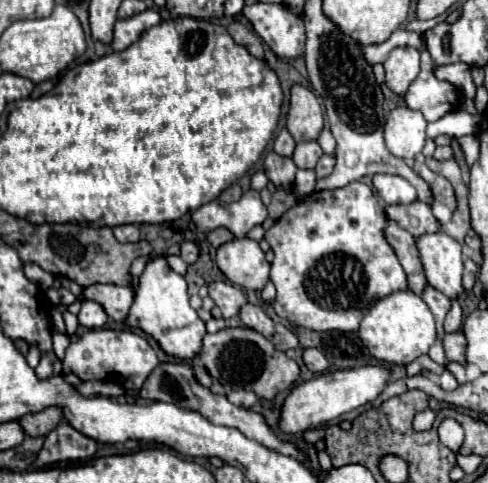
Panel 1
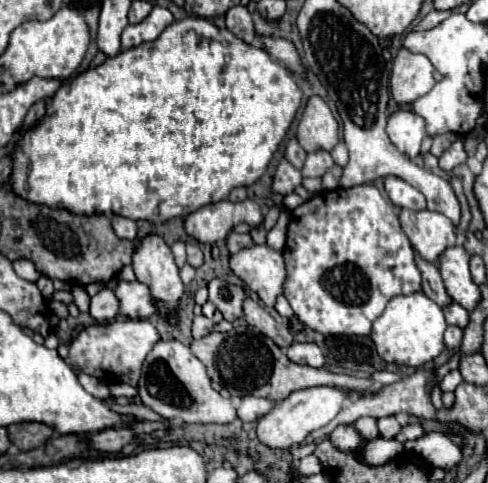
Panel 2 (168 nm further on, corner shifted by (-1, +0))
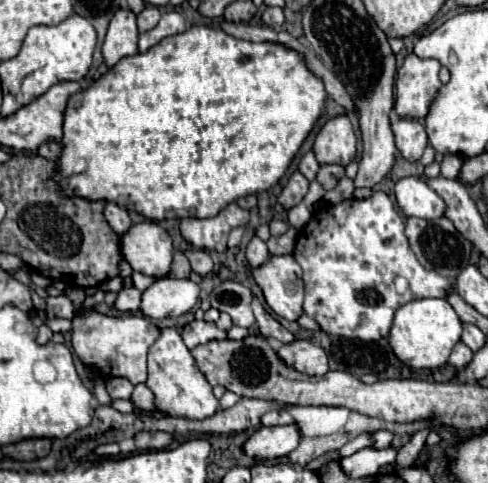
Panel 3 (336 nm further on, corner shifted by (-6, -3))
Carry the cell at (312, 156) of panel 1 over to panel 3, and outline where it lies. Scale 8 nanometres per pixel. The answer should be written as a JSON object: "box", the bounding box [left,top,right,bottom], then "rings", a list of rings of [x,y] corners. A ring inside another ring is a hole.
{"box":[316,165,344,189],"rings":[[[322,165],[318,171],[316,181],[326,189],[334,189],[338,185],[338,181],[344,177],[344,167],[342,165]]]}

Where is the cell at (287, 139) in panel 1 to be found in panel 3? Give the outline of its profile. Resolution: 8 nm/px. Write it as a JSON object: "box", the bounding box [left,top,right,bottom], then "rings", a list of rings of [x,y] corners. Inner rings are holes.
{"box":[298,151,320,181],"rings":[[[308,151],[308,153],[300,159],[300,165],[298,165],[300,173],[302,173],[306,179],[310,179],[310,181],[314,181],[314,179],[316,179],[318,167],[320,167],[320,163],[316,161],[316,157],[314,157],[314,153],[312,153],[312,151]]]}

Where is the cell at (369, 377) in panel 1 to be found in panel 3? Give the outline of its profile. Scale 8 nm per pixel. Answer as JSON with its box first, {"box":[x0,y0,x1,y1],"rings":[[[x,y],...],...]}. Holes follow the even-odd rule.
{"box":[242,425,300,461],"rings":[[[296,425],[288,427],[260,427],[242,445],[244,453],[252,459],[272,461],[286,457],[300,443],[300,431]]]}

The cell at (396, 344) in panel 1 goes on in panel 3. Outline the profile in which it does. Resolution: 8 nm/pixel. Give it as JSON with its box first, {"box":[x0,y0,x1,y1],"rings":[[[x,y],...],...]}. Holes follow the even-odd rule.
{"box":[390,299,462,369],"rings":[[[418,299],[402,305],[396,311],[394,325],[390,329],[390,345],[396,357],[414,369],[442,367],[454,345],[460,341],[462,321],[446,299]]]}

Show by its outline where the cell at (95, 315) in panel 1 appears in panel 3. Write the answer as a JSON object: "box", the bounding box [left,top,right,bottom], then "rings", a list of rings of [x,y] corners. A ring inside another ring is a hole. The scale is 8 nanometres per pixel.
{"box":[114,287,142,313],"rings":[[[130,287],[130,289],[122,289],[118,293],[118,299],[114,303],[114,307],[118,311],[124,311],[124,313],[136,313],[140,309],[140,299],[142,299],[142,291],[136,289],[136,287]]]}

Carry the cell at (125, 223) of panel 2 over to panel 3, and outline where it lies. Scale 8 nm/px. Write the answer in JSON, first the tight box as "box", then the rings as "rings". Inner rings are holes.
{"box":[104,203,132,235],"rings":[[[104,203],[104,215],[106,215],[106,221],[110,223],[110,227],[118,233],[118,235],[122,235],[124,231],[128,231],[130,229],[130,225],[132,225],[132,221],[130,221],[130,217],[128,217],[128,211],[126,209],[122,209],[122,207],[118,207],[116,203]]]}

